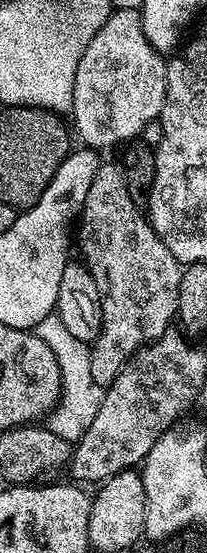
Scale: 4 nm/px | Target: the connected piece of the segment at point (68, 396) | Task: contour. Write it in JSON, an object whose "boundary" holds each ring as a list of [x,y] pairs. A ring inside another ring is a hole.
{"boundary":[[[55,314],[38,322],[34,331],[42,338],[42,342],[46,342],[46,346],[50,346],[50,350],[54,352],[54,358],[58,360],[60,371],[60,401],[48,413],[46,426],[54,434],[58,434],[58,438],[75,442],[82,438],[82,434],[86,434],[86,426],[94,422],[94,414],[98,414],[98,406],[104,400],[105,389],[100,388],[98,382],[94,382],[94,378],[90,378],[92,349],[85,341],[74,338],[74,334],[70,334],[70,330],[62,326],[62,322]]]}

